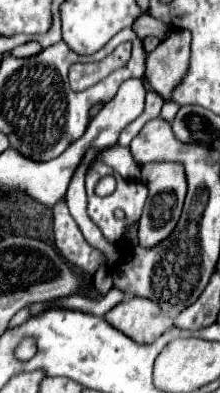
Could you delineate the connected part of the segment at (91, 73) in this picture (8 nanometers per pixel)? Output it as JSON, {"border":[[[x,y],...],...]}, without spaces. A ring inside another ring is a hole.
{"border":[[[119,51],[109,55],[105,61],[99,61],[99,63],[75,63],[69,69],[71,89],[73,91],[83,91],[83,89],[99,83],[105,75],[111,73],[111,69],[123,67],[125,63],[127,63],[127,55],[119,55]],[[115,57],[125,57],[125,61],[117,61]]]}

